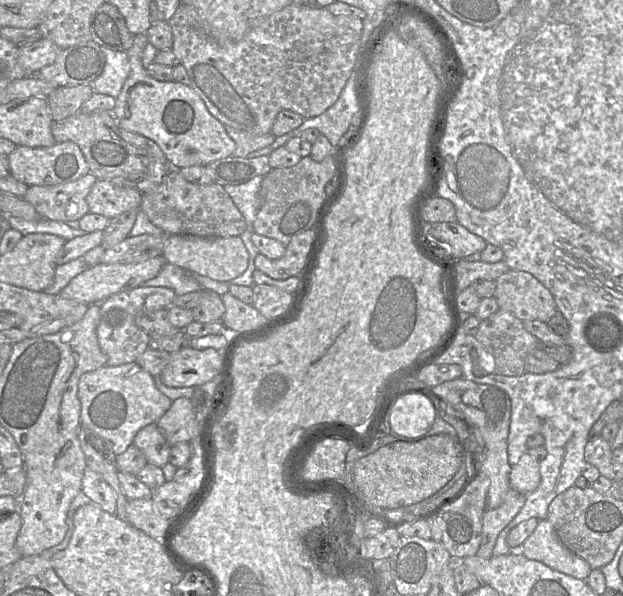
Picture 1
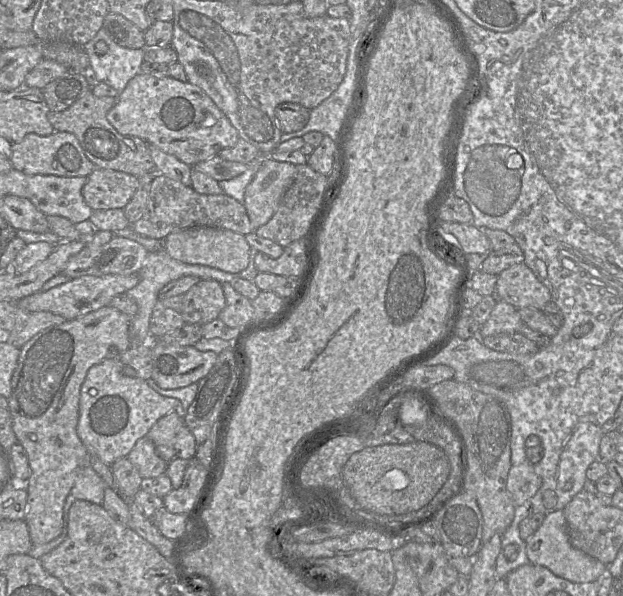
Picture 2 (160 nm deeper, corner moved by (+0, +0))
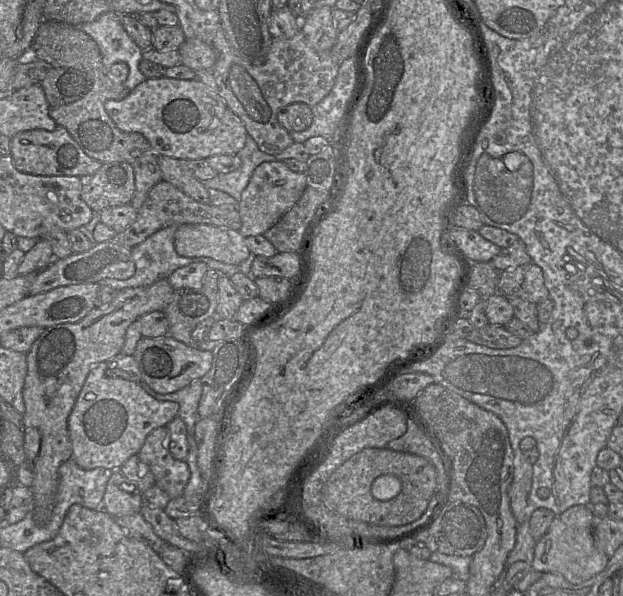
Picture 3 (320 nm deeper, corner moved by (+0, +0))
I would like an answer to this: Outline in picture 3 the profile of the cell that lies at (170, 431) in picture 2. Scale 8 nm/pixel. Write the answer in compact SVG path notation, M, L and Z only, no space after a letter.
M167 427L154 429L147 436L138 456L152 471L156 486L170 499L175 499L182 496L190 471L185 461L175 459L167 449L167 434Z

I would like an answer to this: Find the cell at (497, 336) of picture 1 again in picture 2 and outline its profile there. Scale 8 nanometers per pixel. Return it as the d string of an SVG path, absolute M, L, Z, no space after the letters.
M497 300L487 321L480 326L478 337L493 336L501 333L520 333L524 324L516 309L511 304Z

